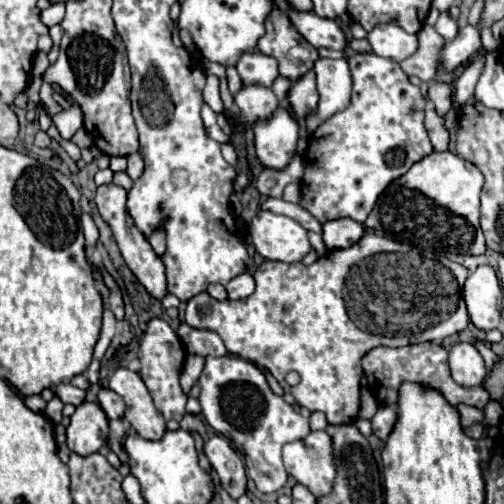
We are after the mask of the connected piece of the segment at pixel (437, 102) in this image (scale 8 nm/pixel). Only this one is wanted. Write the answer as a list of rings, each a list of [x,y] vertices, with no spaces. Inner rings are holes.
[[[434,82],[434,84],[430,84],[428,98],[434,102],[436,112],[440,116],[444,116],[452,108],[452,86],[450,84],[442,84],[442,82]]]

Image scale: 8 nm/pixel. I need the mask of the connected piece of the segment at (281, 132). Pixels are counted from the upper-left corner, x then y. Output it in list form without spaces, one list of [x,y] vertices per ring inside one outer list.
[[[278,108],[276,114],[262,124],[252,126],[256,134],[256,156],[264,168],[284,170],[296,154],[298,124],[288,110]]]

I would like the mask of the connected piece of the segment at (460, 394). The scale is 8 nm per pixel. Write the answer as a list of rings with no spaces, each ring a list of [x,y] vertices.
[[[424,342],[424,344],[414,344],[414,346],[404,346],[404,348],[384,348],[384,346],[372,348],[364,356],[362,368],[364,368],[370,390],[376,396],[376,400],[380,404],[386,404],[392,408],[396,406],[396,390],[398,390],[400,382],[404,382],[404,380],[430,384],[432,388],[440,390],[448,398],[448,402],[452,402],[454,406],[464,402],[468,406],[484,408],[490,402],[490,394],[484,386],[474,386],[472,390],[464,390],[462,386],[456,386],[456,382],[452,382],[450,368],[448,368],[448,352],[444,350],[444,346],[434,344],[434,342]]]

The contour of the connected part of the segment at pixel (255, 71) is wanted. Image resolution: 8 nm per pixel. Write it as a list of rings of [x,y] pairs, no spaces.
[[[252,52],[244,54],[236,66],[244,86],[266,86],[270,88],[272,82],[278,78],[278,62],[272,56]]]

